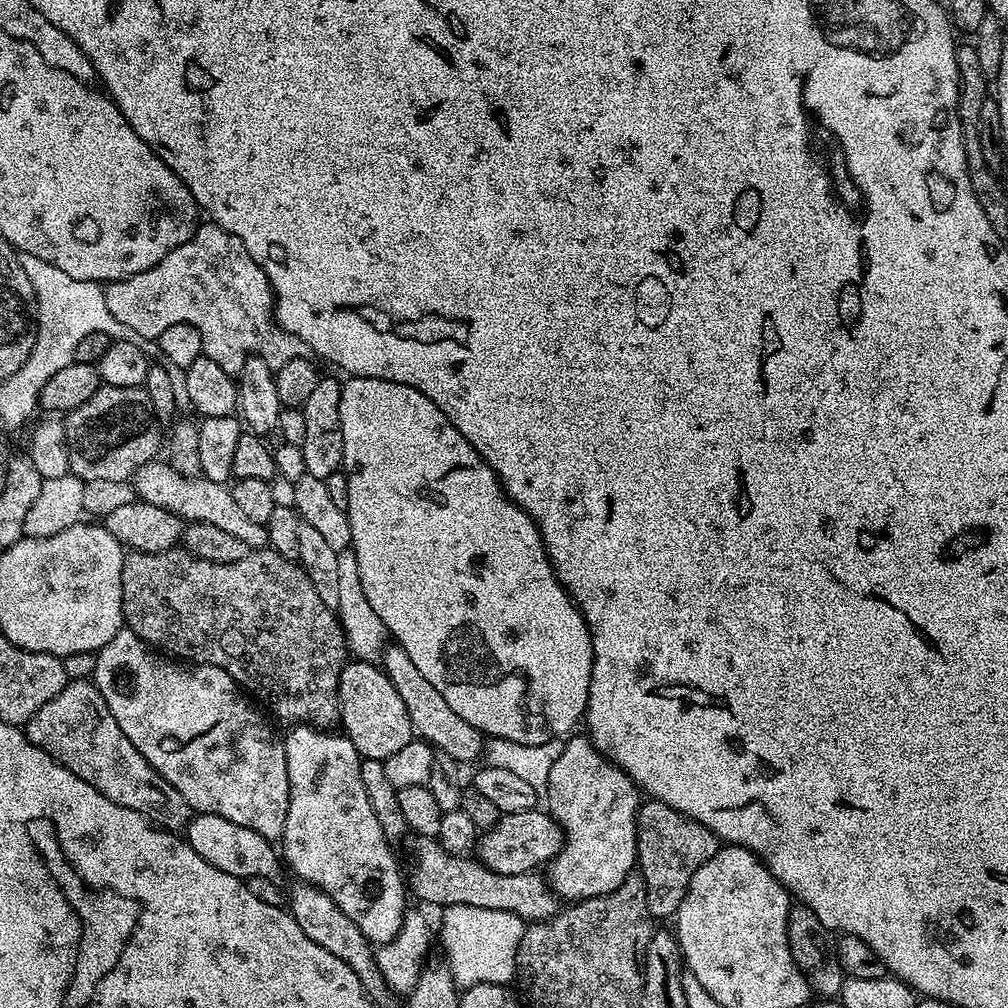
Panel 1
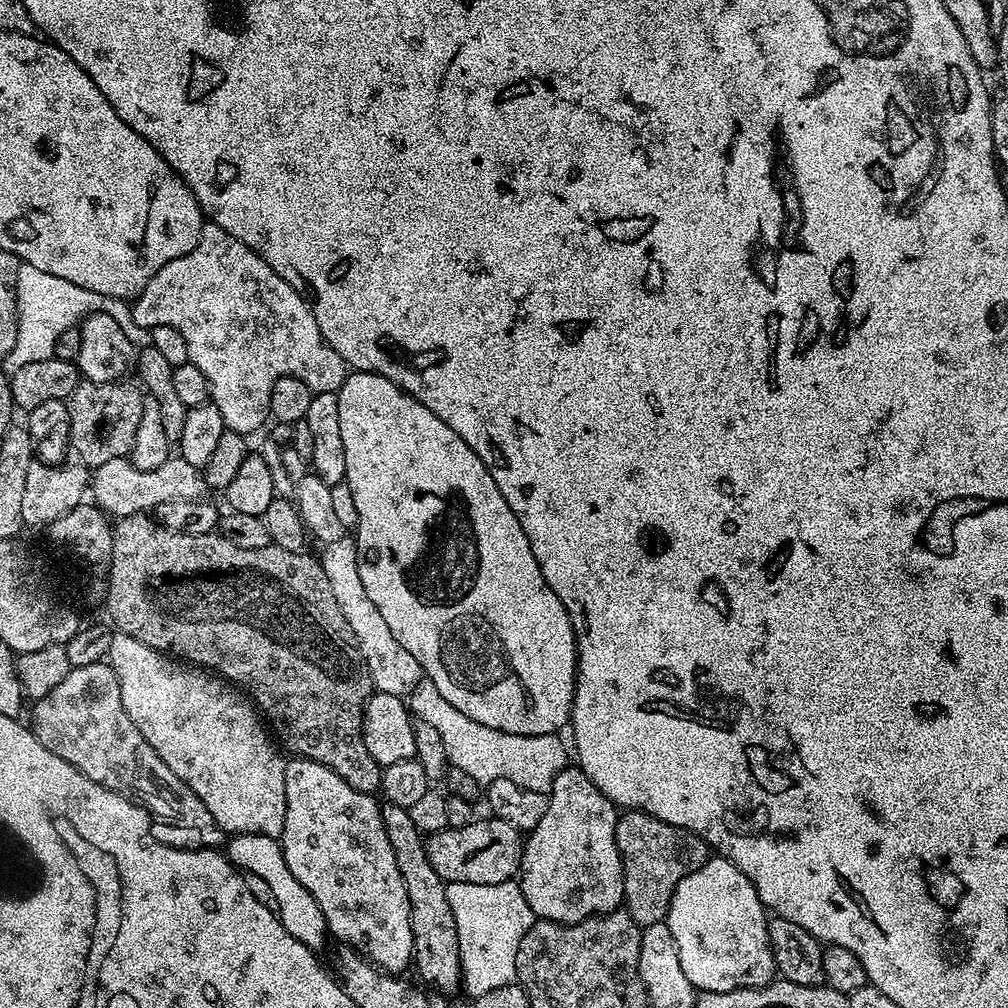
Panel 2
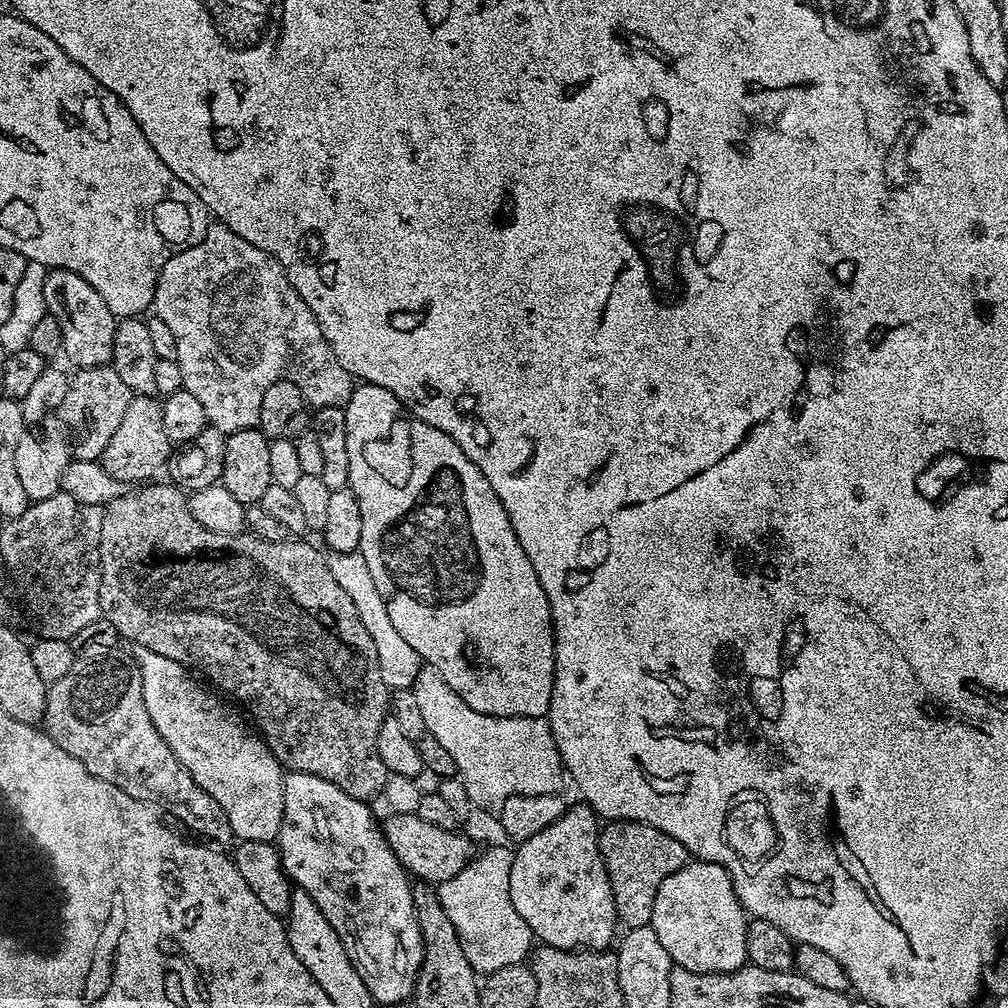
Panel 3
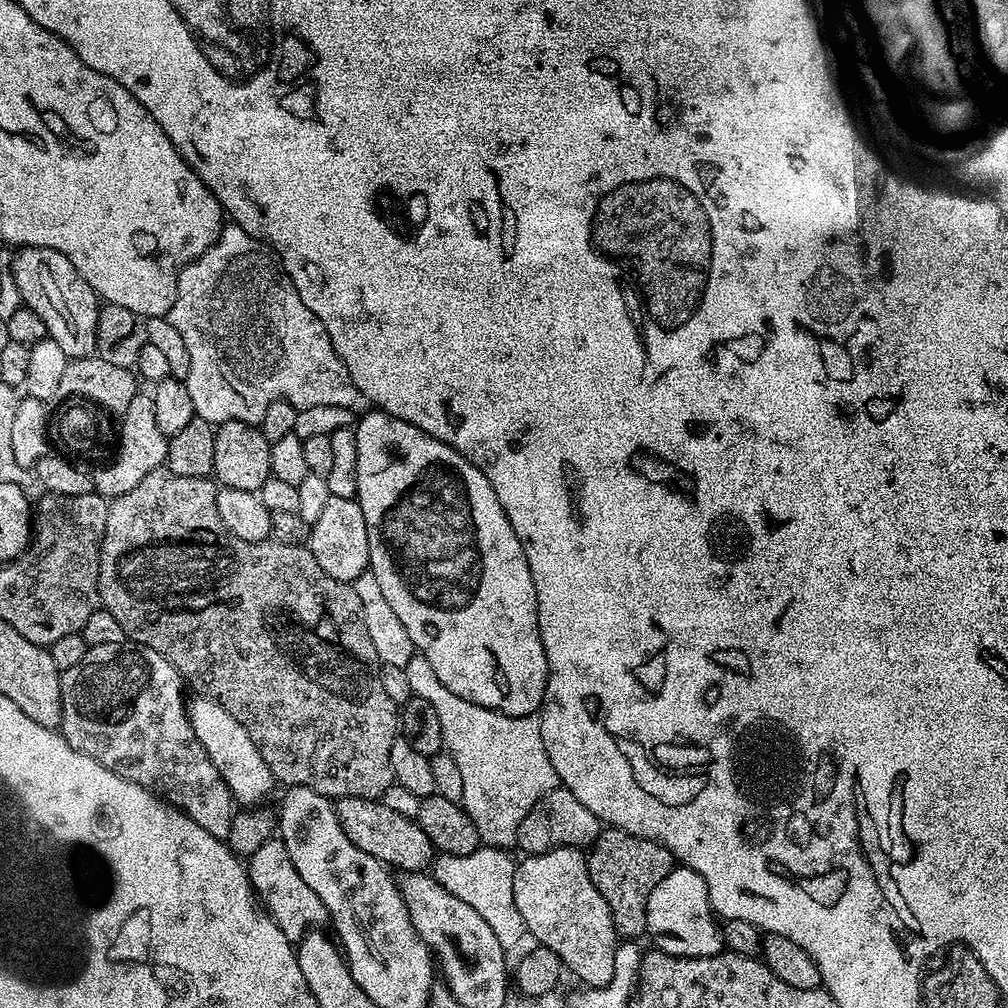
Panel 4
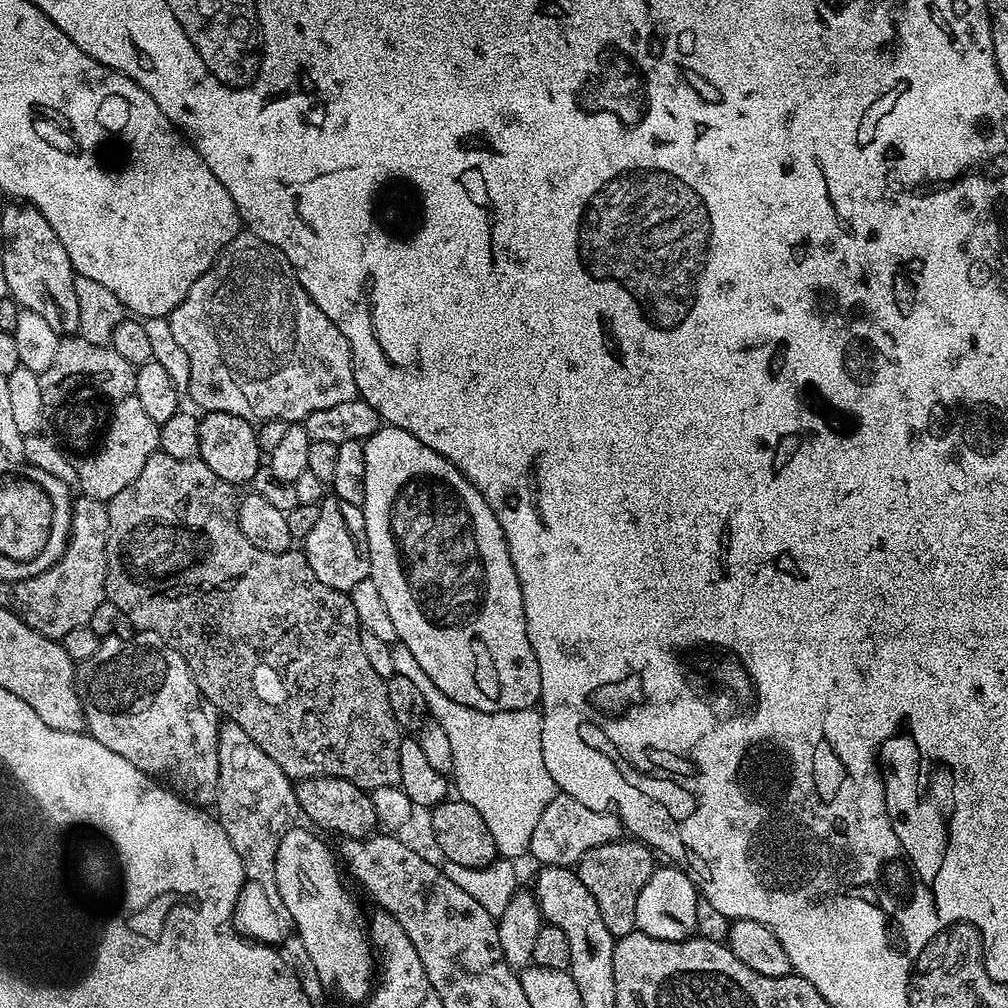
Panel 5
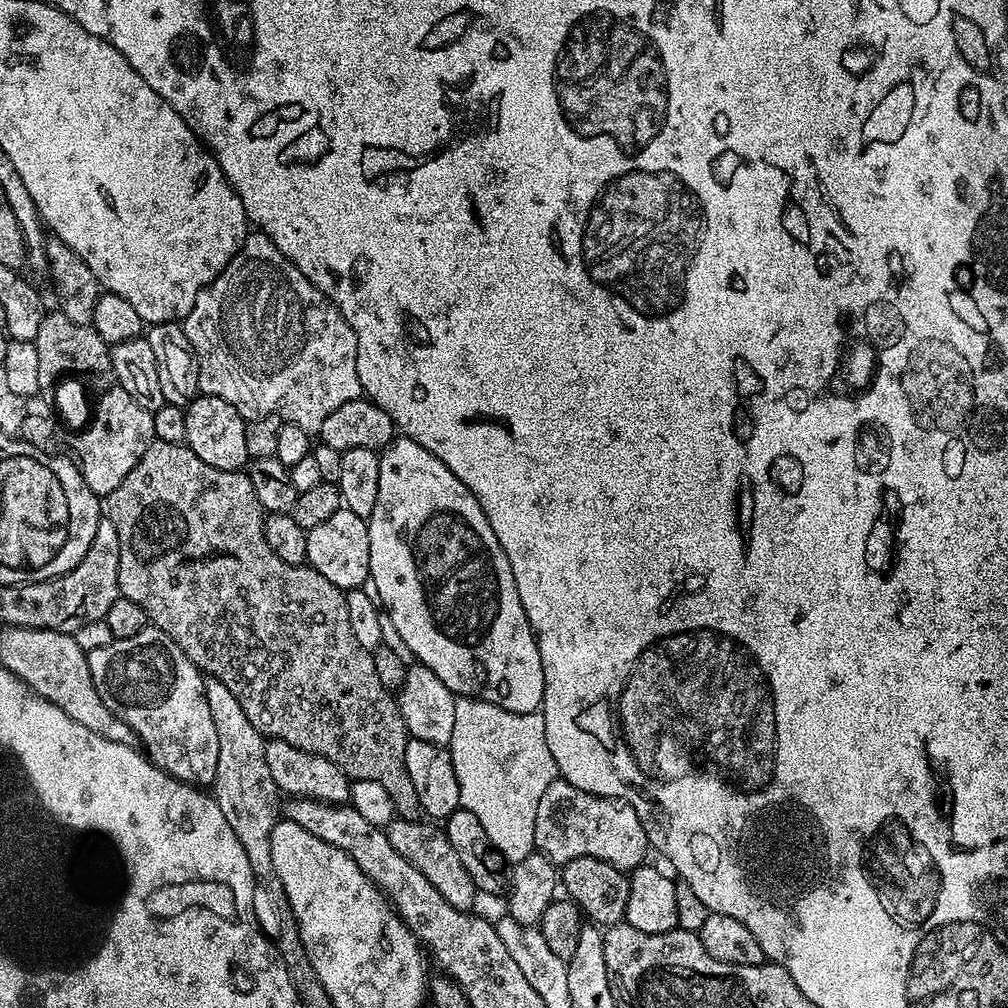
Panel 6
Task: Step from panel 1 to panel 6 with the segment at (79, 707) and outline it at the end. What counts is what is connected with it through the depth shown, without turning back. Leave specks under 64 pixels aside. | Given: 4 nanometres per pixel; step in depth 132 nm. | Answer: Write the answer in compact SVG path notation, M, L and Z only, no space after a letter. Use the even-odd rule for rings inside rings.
M149 626L138 634L134 634L134 638L112 639L110 646L101 646L100 649L90 650L87 653L90 678L94 678L94 690L98 690L98 698L102 698L102 702L106 702L106 706L110 706L112 713L118 718L122 718L122 722L126 722L126 726L130 726L135 730L142 744L144 740L145 746L143 745L143 747L151 753L155 763L163 768L165 772L169 772L175 780L181 780L184 784L211 786L214 782L214 774L218 774L218 734L214 730L214 718L210 718L210 705L206 703L206 694L204 693L205 677L200 669L190 662L190 658L186 658L184 651L162 630Z

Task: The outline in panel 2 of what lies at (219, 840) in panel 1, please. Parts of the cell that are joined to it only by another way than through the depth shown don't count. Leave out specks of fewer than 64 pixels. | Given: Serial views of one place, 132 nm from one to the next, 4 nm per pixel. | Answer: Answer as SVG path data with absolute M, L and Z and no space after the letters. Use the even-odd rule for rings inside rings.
M266 834L229 835L226 840L226 855L228 861L236 865L237 869L243 870L248 876L262 878L262 882L270 886L274 894L275 911L280 917L282 926L293 938L313 950L320 950L320 947L330 940L328 923L322 914L322 906L318 906L314 894L310 894L310 890L306 890L306 886L302 886L302 882L294 878L290 866L286 866L284 845L277 837Z

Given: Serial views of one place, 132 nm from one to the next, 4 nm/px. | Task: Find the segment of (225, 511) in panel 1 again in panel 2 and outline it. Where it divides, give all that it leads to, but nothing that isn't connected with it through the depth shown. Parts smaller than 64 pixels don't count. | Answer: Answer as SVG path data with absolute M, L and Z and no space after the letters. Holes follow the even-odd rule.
M128 456L110 458L110 462L102 462L102 466L95 468L90 476L91 503L112 518L133 516L139 512L148 514L162 502L170 502L174 498L198 500L205 492L201 469L179 458L170 458L154 470L138 470L138 466L134 466Z

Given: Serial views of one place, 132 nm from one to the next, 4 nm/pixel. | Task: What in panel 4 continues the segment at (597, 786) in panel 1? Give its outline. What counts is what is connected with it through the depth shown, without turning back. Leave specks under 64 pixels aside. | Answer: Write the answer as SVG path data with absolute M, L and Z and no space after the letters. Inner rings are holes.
M564 847L564 848L552 848L550 850L546 850L545 853L534 853L532 855L525 855L523 857L524 861L521 859L516 866L516 873L514 874L514 906L518 906L518 914L522 914L522 922L524 923L524 927L526 929L527 935L529 937L533 936L535 943L542 948L549 948L550 950L554 950L554 954L558 954L560 959L564 962L564 967L570 973L573 972L574 975L577 976L578 979L581 980L581 985L590 987L590 988L605 988L610 981L614 978L614 974L616 973L616 966L618 963L618 937L616 935L616 931L614 930L614 918L610 918L610 906L606 906L606 898L602 898L602 894L598 894L598 886L594 886L594 882L590 882L590 870L588 869L588 858L587 855L579 847Z

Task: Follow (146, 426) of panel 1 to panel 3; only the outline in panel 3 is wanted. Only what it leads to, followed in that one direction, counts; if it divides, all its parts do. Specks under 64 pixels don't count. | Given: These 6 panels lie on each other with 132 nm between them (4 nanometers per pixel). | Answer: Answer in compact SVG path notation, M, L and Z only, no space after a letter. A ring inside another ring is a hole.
M111 366L102 368L81 368L71 373L66 398L62 398L62 406L58 416L64 419L64 424L72 428L76 435L75 459L99 460L102 450L106 450L110 438L118 431L122 417L126 414L126 406L130 406L134 393L118 378Z

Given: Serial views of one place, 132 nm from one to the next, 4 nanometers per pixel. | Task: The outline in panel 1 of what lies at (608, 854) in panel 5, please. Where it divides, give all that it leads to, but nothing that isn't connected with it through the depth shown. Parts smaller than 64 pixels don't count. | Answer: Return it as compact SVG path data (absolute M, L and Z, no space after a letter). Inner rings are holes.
M645 799L636 815L636 858L638 875L646 886L649 914L653 918L675 917L678 906L682 906L682 898L686 898L694 870L698 870L702 862L710 862L721 847L720 837L702 826L702 822L683 816L678 810L666 806L666 802Z

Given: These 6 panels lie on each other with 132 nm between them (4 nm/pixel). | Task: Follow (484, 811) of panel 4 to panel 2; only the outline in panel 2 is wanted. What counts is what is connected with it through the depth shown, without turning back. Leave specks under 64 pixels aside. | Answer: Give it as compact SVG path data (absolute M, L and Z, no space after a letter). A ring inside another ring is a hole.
M426 678L420 680L414 690L410 690L406 703L415 719L430 722L430 726L438 730L442 746L446 746L449 765L472 775L481 786L487 786L498 778L506 778L526 790L547 793L554 778L558 778L558 774L569 763L569 749L568 752L564 749L559 735L506 734L502 730L482 726L482 722L474 722L474 718L466 718L462 710L450 706L450 702L438 694L438 686Z

